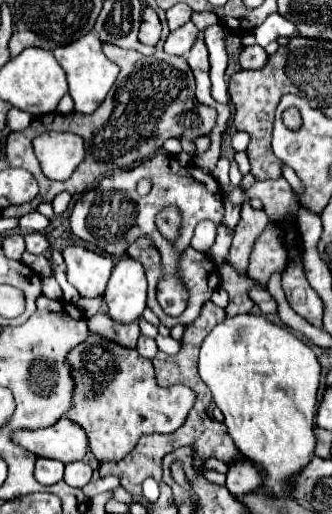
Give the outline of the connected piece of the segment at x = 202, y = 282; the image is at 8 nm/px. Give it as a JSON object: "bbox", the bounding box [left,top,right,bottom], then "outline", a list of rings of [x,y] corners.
{"bbox":[158,248,218,328],"outline":[[[192,248],[184,250],[184,254],[180,254],[178,268],[180,268],[184,288],[188,290],[188,306],[186,306],[184,314],[180,314],[176,318],[164,316],[164,314],[158,316],[160,322],[168,328],[172,328],[176,324],[188,326],[200,314],[202,304],[218,288],[218,272],[216,272],[216,276],[212,276],[214,274],[214,264],[208,258],[208,268],[206,268],[206,256],[204,254],[194,252]]]}

